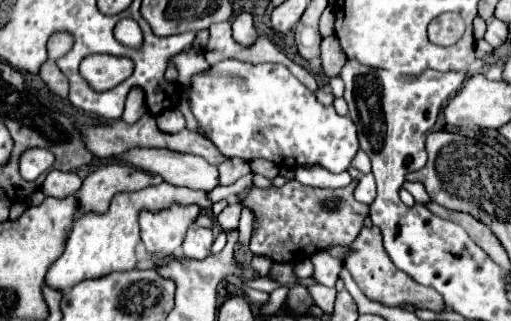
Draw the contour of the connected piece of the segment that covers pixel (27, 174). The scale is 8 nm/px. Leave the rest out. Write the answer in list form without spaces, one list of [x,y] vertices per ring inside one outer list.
[[[42,148],[26,150],[20,158],[20,174],[24,180],[36,180],[42,172],[46,172],[54,162],[54,156]]]

